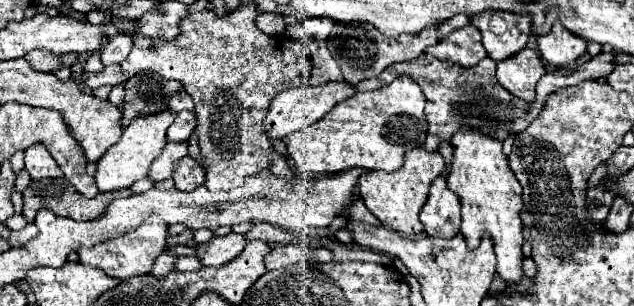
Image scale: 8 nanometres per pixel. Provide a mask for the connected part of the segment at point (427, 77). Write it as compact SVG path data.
M606 50L606 52L600 52L598 56L594 56L586 64L558 68L552 73L545 74L538 80L535 101L525 102L512 96L510 92L506 92L498 82L494 82L496 80L494 66L492 66L494 62L490 58L484 58L474 68L464 68L456 62L436 60L430 54L422 54L420 60L424 60L424 72L420 72L420 76L412 76L420 84L424 96L426 96L424 112L428 118L428 138L422 148L426 148L430 152L438 150L438 144L442 140L450 140L450 136L458 128L472 128L472 130L480 130L480 132L484 132L484 128L498 128L498 130L508 130L512 134L518 134L540 114L549 94L560 88L566 88L566 86L580 84L582 80L598 80L600 76L606 78L618 64L616 56L618 56L616 50L610 50L610 52Z

